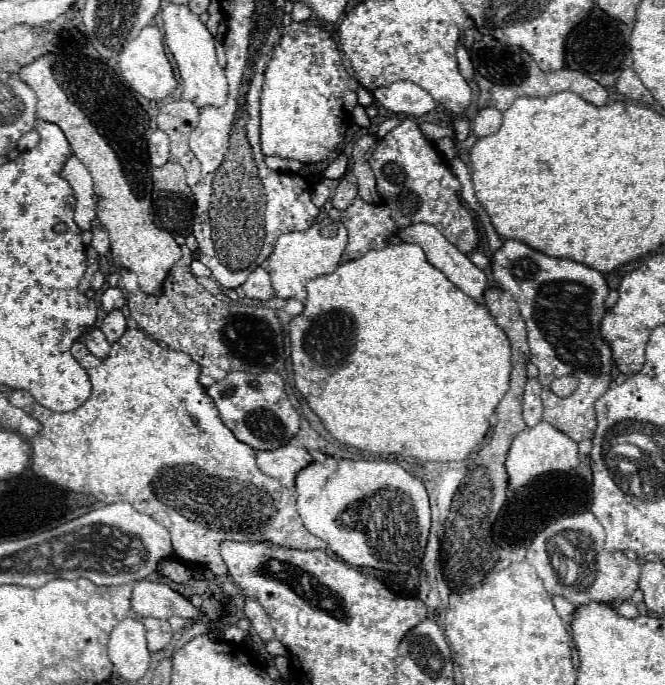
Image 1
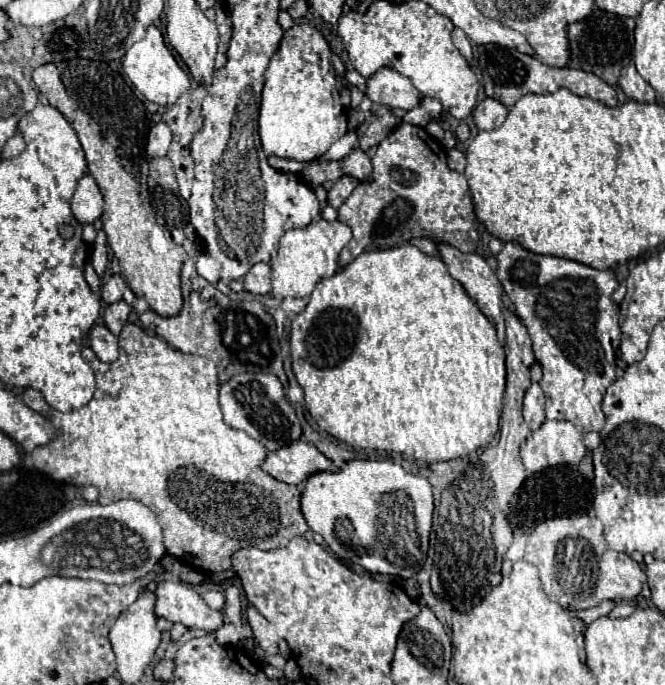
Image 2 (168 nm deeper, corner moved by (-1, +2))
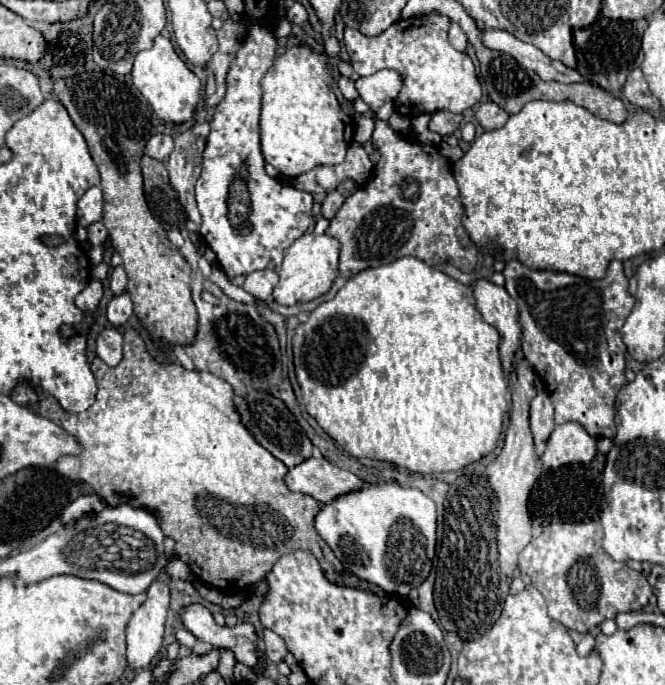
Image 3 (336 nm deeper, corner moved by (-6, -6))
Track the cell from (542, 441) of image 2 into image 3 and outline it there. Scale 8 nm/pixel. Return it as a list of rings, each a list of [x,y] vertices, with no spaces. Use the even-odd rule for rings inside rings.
[[[565,422],[561,426],[555,426],[553,434],[547,440],[547,450],[541,458],[543,468],[559,468],[565,464],[585,464],[591,462],[597,454],[597,438],[589,436],[587,430],[577,422]]]

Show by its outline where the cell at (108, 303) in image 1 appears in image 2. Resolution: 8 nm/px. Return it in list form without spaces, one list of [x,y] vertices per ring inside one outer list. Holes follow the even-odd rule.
[[[112,274],[112,276],[108,278],[108,282],[104,282],[104,284],[100,286],[100,296],[102,296],[104,304],[108,306],[108,304],[112,304],[112,302],[122,300],[122,292],[124,292],[124,290],[126,290],[126,282],[124,282],[118,274]]]

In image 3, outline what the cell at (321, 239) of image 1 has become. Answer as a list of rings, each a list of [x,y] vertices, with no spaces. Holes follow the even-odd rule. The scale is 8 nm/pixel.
[[[311,232],[297,238],[283,252],[279,284],[273,288],[275,302],[283,304],[283,306],[295,306],[295,304],[311,302],[313,298],[327,294],[337,276],[337,260],[339,260],[339,242],[335,238],[331,238],[327,234],[317,236]]]

